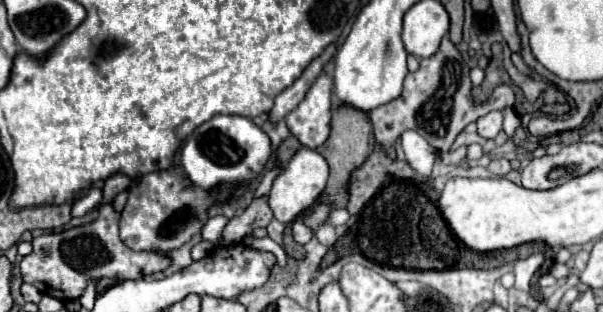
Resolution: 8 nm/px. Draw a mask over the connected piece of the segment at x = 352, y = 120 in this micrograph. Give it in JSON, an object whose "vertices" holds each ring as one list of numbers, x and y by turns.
{"vertices":[[339,104,333,110,331,136,319,148,319,152,325,156,325,160,329,164,329,188,323,192,321,200,333,202,337,208,347,206,347,182,349,182,351,170,365,162,365,156,369,156,373,146,375,146,375,138,373,138,373,126,371,126,369,114,363,112,363,110,357,110,349,104]]}

